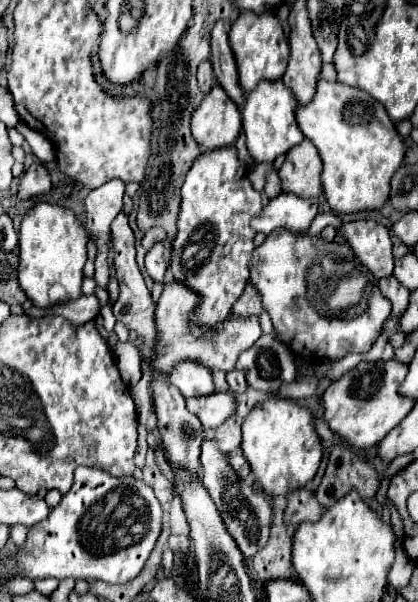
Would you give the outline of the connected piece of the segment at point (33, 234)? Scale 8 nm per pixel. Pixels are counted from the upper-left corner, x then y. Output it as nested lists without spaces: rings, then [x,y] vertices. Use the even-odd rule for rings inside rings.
[[[40,202],[22,220],[20,226],[20,268],[18,280],[22,292],[38,308],[52,308],[56,304],[82,296],[82,278],[86,264],[88,234],[72,210]]]

